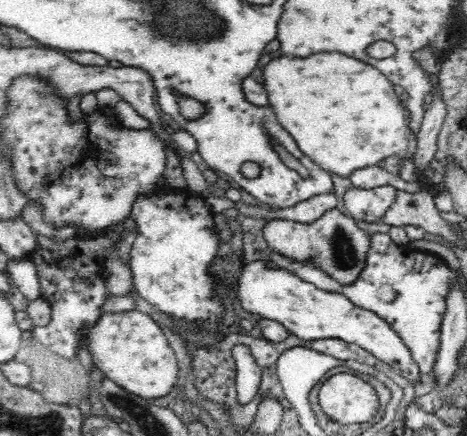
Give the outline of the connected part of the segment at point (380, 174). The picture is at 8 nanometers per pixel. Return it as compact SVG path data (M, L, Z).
M379 165L353 170L349 175L351 187L359 189L373 189L383 184L391 184L395 189L402 189L409 192L417 192L421 189L419 181L405 182L403 177L398 177Z

